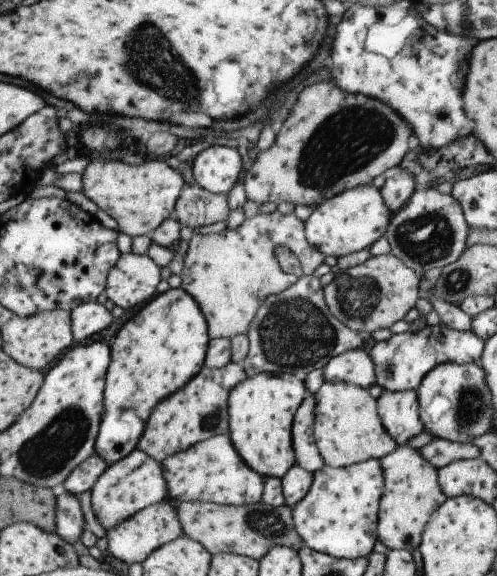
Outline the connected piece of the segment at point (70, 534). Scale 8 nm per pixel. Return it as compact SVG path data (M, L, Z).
M58 490L58 507L56 516L56 533L67 542L79 542L86 530L86 520L81 503L75 495Z

